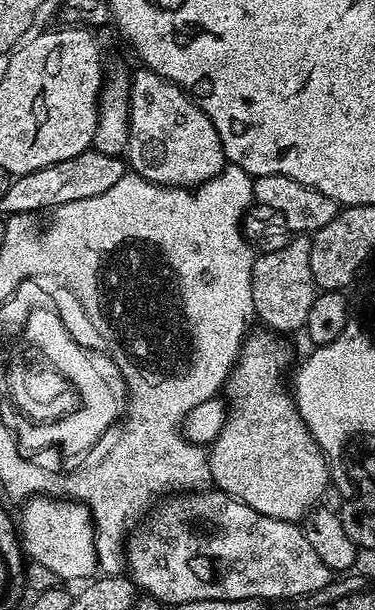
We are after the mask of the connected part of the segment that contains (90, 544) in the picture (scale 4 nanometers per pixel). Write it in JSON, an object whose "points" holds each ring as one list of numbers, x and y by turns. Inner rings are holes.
{"points":[[33,496,23,503,22,509,24,511,18,515,19,538,23,553,31,561,33,558,42,569,68,582,76,582,79,578,88,580,97,573,96,523,84,503,64,496,57,502,52,496]]}

